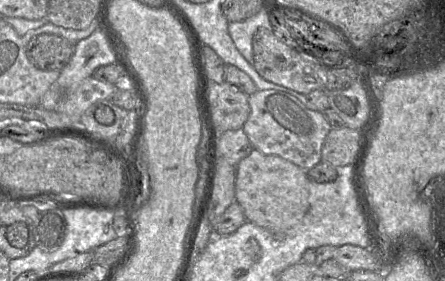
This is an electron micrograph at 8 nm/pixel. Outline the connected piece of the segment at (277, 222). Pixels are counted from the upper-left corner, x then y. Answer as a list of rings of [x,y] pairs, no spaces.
[[[253,149],[236,167],[235,201],[242,207],[247,221],[282,236],[309,209],[309,180],[307,172],[294,163]]]

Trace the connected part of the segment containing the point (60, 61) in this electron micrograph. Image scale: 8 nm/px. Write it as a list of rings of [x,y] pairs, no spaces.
[[[41,34],[26,45],[28,60],[41,70],[62,70],[70,61],[75,44],[55,34]]]

